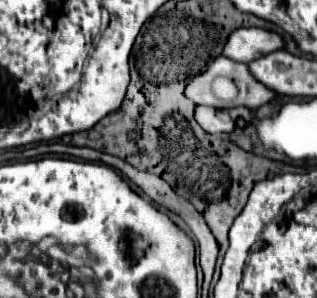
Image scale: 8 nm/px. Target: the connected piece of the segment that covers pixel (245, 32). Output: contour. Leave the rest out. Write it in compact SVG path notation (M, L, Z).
M240 27L230 33L230 39L222 47L222 55L240 63L248 63L250 59L266 55L266 51L282 49L282 45L284 43L276 33L256 27Z

